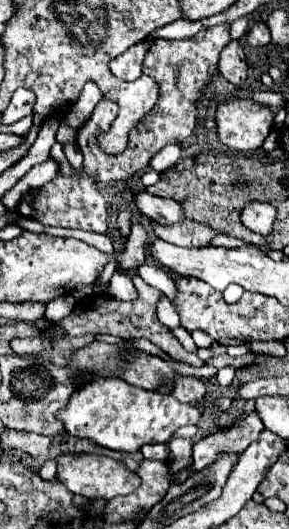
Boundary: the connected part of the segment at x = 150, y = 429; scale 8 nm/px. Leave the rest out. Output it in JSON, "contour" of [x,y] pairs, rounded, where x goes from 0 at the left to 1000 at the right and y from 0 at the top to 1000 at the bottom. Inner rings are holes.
{"contour":[[[332,715],[270,733],[242,764],[201,786],[228,802],[228,817],[263,828],[304,828],[360,847],[408,854],[478,854],[498,839],[581,836],[595,820],[651,802],[685,802],[685,771],[630,764],[588,745],[450,730],[408,715]]]}

